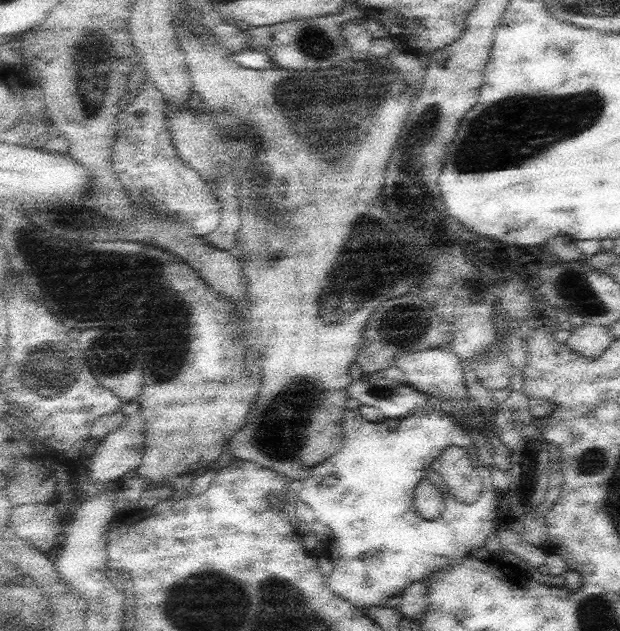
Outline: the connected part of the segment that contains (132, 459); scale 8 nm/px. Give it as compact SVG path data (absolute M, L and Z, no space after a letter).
M138 411L136 415L129 417L129 419L116 430L113 430L104 440L99 441L98 446L94 450L94 454L91 457L91 463L89 465L89 474L87 478L92 484L104 484L106 482L119 481L124 474L131 471L137 471L142 463L145 447L145 420L141 411Z

